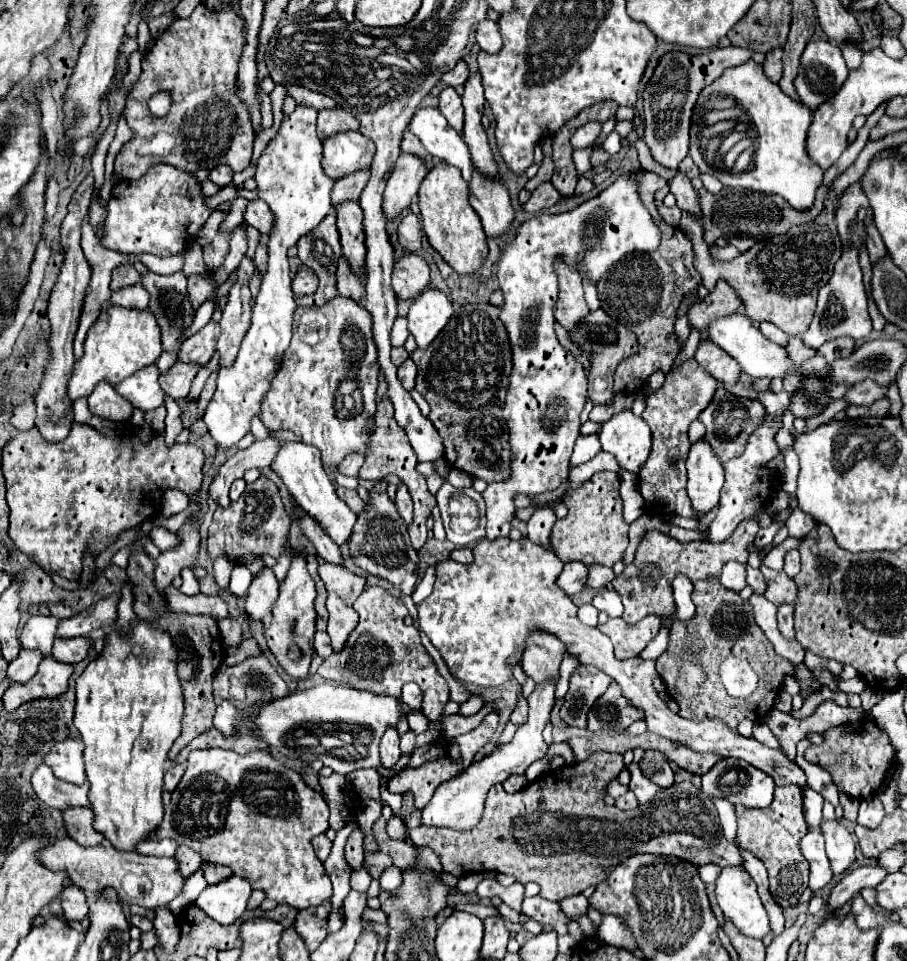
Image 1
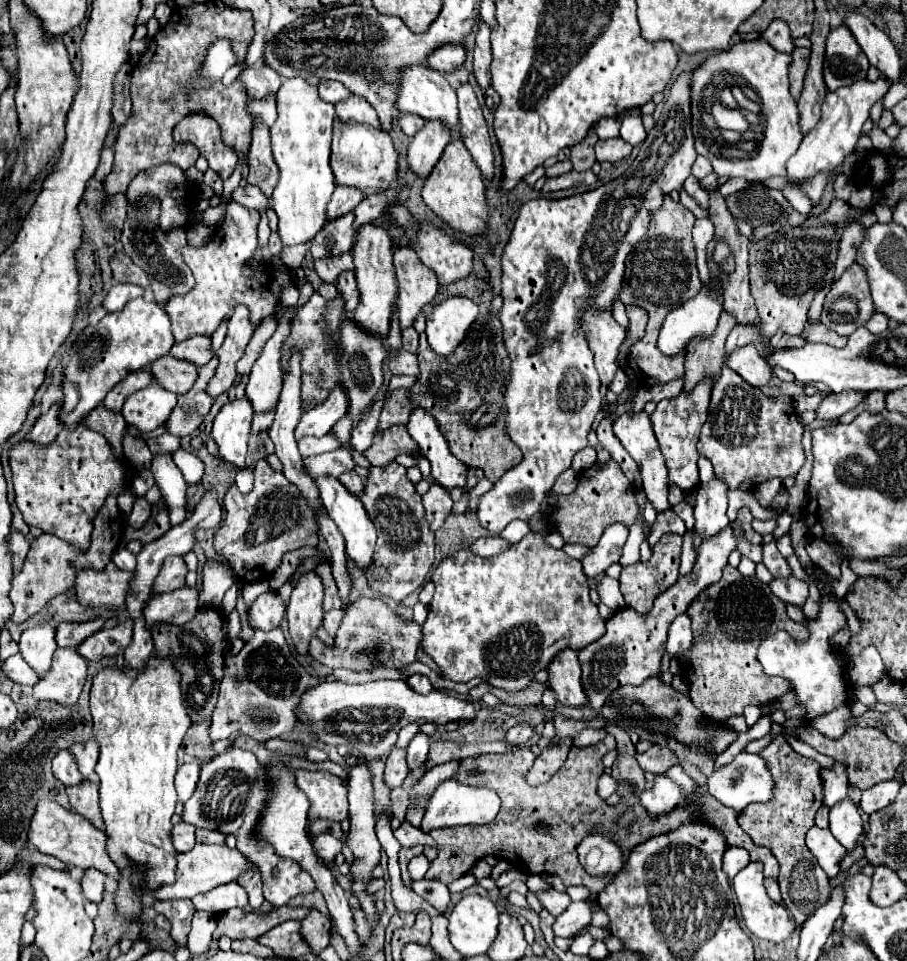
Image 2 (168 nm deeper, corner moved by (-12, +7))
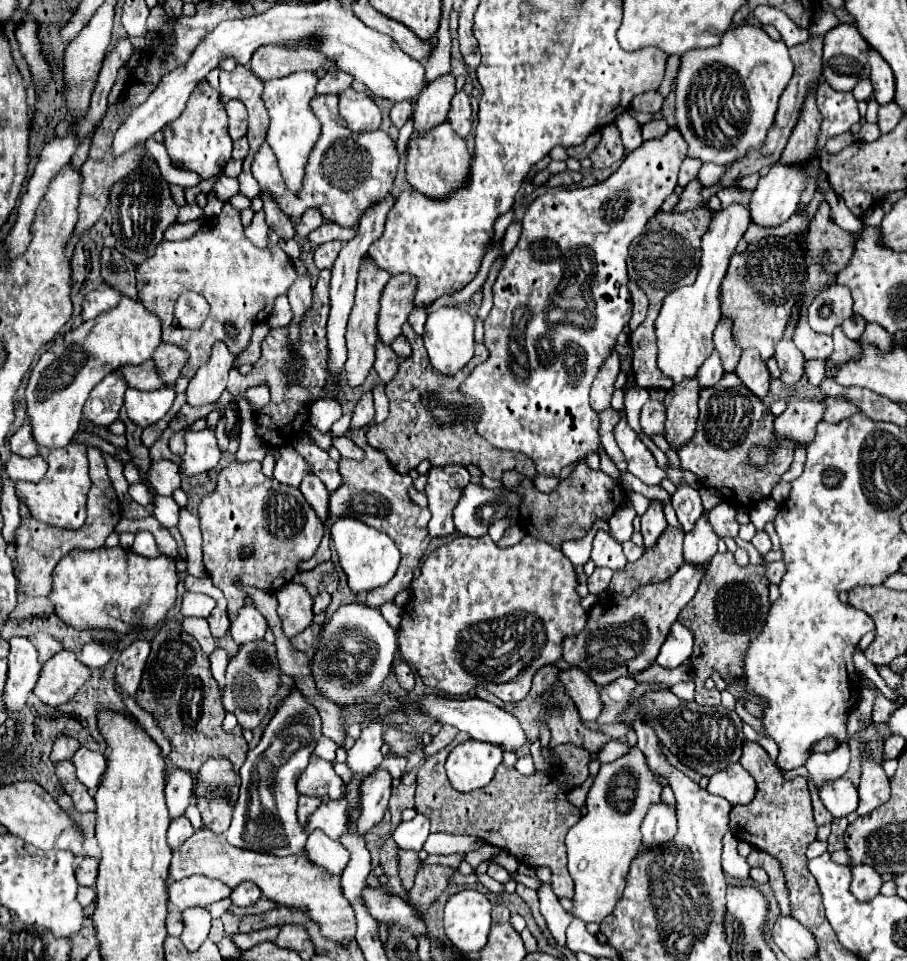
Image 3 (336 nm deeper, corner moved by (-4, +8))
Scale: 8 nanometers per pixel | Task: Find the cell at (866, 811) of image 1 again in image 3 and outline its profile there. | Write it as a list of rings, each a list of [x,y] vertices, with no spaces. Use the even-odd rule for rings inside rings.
[[[863,762],[861,784],[859,784],[859,808],[857,814],[865,816],[877,806],[889,800],[889,778],[885,776],[881,764],[877,762]]]

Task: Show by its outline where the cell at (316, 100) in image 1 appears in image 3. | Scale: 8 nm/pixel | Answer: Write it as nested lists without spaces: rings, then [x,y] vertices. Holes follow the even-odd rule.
[[[329,70],[317,84],[317,94],[341,94],[353,82],[353,76],[341,70]]]

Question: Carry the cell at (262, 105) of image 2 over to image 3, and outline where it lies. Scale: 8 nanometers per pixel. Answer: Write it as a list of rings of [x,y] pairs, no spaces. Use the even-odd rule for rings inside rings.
[[[229,100],[225,104],[229,116],[229,136],[231,140],[239,140],[247,134],[247,108],[239,100]]]

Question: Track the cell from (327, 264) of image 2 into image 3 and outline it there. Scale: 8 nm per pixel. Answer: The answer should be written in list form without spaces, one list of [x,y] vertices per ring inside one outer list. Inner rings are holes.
[[[329,242],[329,244],[323,244],[315,250],[315,264],[319,270],[323,268],[331,268],[333,266],[333,260],[337,258],[337,252],[341,250],[341,242]]]

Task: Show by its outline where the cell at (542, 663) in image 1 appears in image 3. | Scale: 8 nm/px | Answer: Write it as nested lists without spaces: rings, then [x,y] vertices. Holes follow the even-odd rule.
[[[571,668],[561,672],[561,682],[567,688],[567,694],[573,698],[573,702],[579,708],[583,722],[595,722],[601,714],[601,698],[599,698],[599,686],[581,672],[581,668]]]

